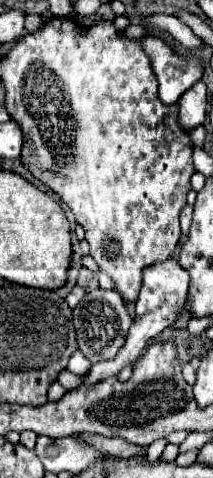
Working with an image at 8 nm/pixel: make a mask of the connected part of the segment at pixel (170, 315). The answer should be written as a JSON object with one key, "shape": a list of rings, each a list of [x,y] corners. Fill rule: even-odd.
{"shape":[[[166,259],[162,263],[154,263],[148,265],[144,269],[144,283],[140,289],[140,295],[136,299],[136,315],[134,315],[134,323],[128,331],[126,337],[126,345],[122,347],[122,351],[118,353],[118,357],[114,361],[102,361],[102,363],[94,363],[90,375],[84,377],[84,383],[98,383],[104,377],[110,375],[118,375],[122,371],[122,367],[126,363],[134,363],[146,349],[148,341],[154,339],[160,331],[168,329],[170,325],[174,325],[178,321],[180,311],[186,309],[186,295],[188,295],[188,287],[190,287],[190,275],[186,269],[180,267],[178,261],[174,259]]]}

